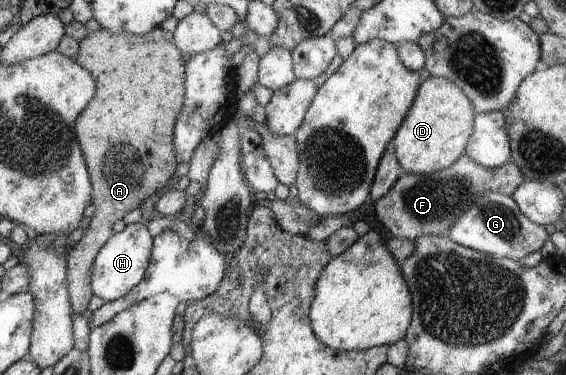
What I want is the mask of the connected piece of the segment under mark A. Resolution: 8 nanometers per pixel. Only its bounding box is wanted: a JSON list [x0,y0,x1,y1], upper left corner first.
[66,26,186,313]

